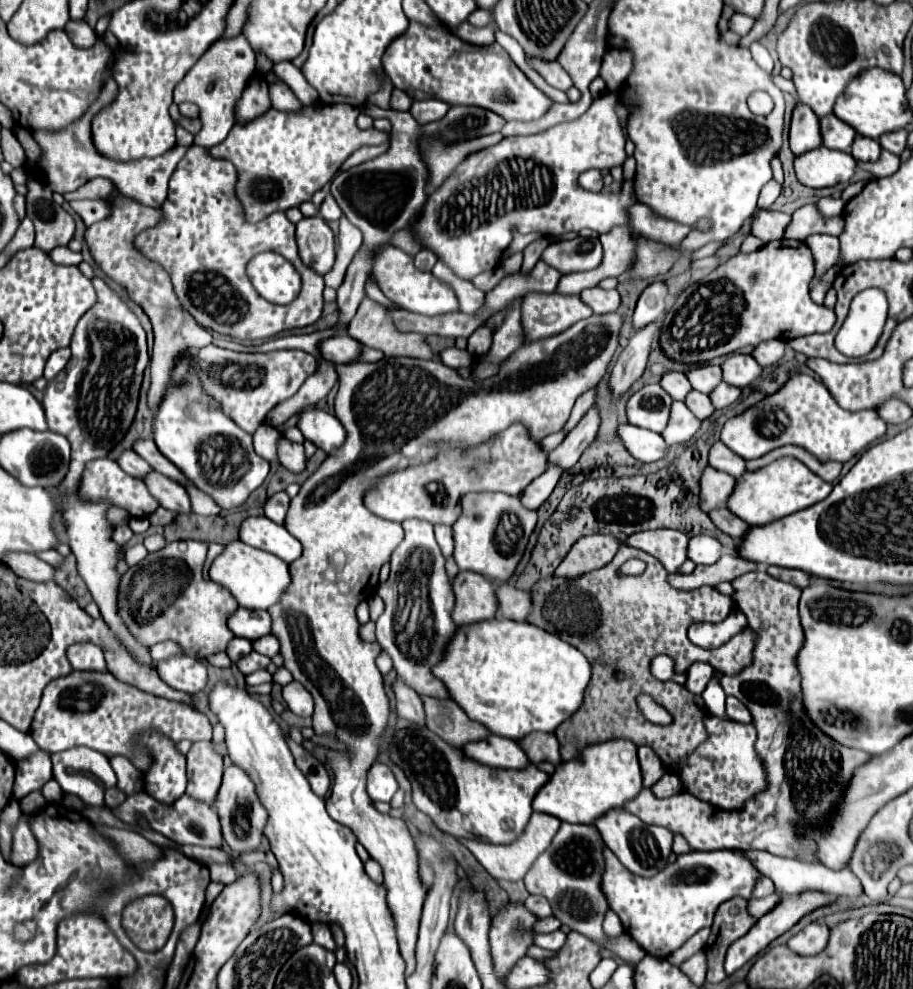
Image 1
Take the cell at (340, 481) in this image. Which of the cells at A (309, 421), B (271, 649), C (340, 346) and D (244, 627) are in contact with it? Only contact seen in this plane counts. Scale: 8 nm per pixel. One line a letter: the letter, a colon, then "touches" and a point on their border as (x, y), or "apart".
A: touches (345, 434)
B: touches (277, 641)
C: touches (344, 363)
D: touches (271, 621)

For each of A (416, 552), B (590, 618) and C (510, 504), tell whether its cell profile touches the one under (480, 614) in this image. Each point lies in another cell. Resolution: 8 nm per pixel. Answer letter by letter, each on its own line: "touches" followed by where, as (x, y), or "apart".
A: touches (453, 605)
B: apart
C: touches (480, 574)

